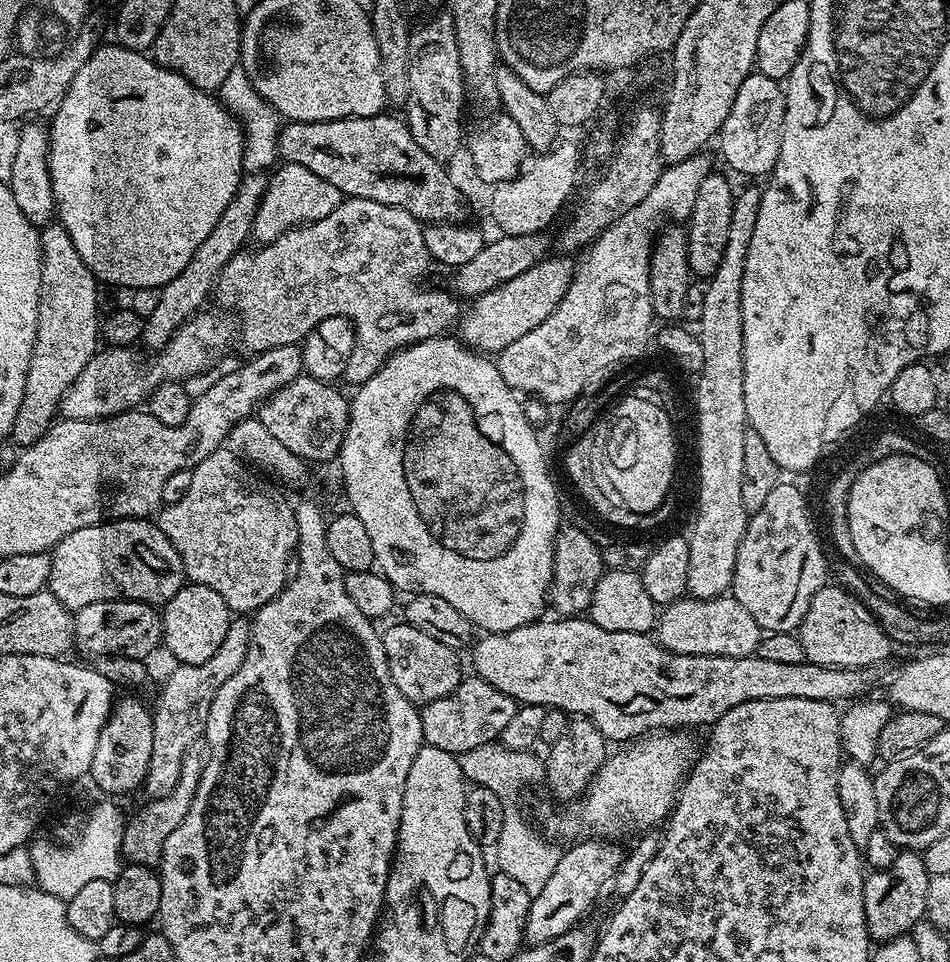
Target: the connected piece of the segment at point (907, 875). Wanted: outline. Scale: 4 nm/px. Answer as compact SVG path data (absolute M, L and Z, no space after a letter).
M902 850L890 867L869 871L864 878L864 909L869 937L881 944L907 935L927 913L930 880L923 857L914 850Z

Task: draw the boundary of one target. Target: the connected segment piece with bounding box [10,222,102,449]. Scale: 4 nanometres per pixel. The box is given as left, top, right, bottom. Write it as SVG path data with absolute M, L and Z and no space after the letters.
M59 222L39 229L42 282L38 298L38 330L34 338L34 350L30 354L30 366L26 370L26 390L22 394L22 406L14 418L10 436L26 449L45 436L57 419L62 394L74 386L74 378L86 370L86 362L96 355L102 340L100 296L96 293L98 281L90 266L82 262L70 234Z

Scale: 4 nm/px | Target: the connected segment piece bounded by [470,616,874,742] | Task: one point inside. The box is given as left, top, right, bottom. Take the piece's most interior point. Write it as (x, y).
(627, 684)

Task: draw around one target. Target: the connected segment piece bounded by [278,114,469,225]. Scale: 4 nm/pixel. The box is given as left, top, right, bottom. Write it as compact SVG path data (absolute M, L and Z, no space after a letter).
M381 114L378 116L347 116L341 120L293 120L285 123L278 138L279 159L285 164L306 166L310 174L318 174L318 178L326 178L330 186L338 186L341 197L362 198L382 202L386 206L394 206L406 210L406 214L415 220L429 224L458 224L469 219L468 204L460 193L458 185L452 181L441 161L430 158L418 142L414 142L414 134L410 134L407 123L396 116Z

